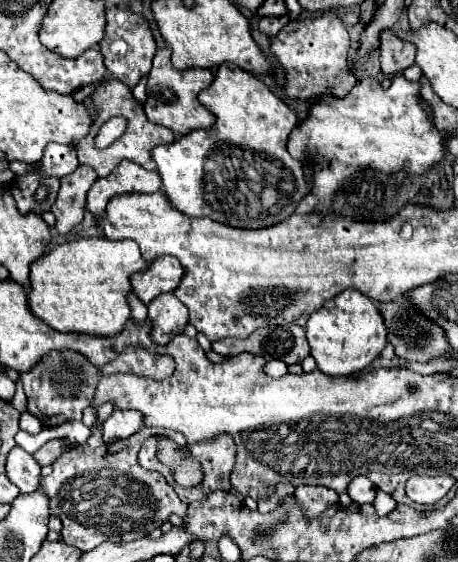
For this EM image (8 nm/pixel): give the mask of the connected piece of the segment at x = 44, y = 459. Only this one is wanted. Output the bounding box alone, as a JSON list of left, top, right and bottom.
[34,439,66,467]

